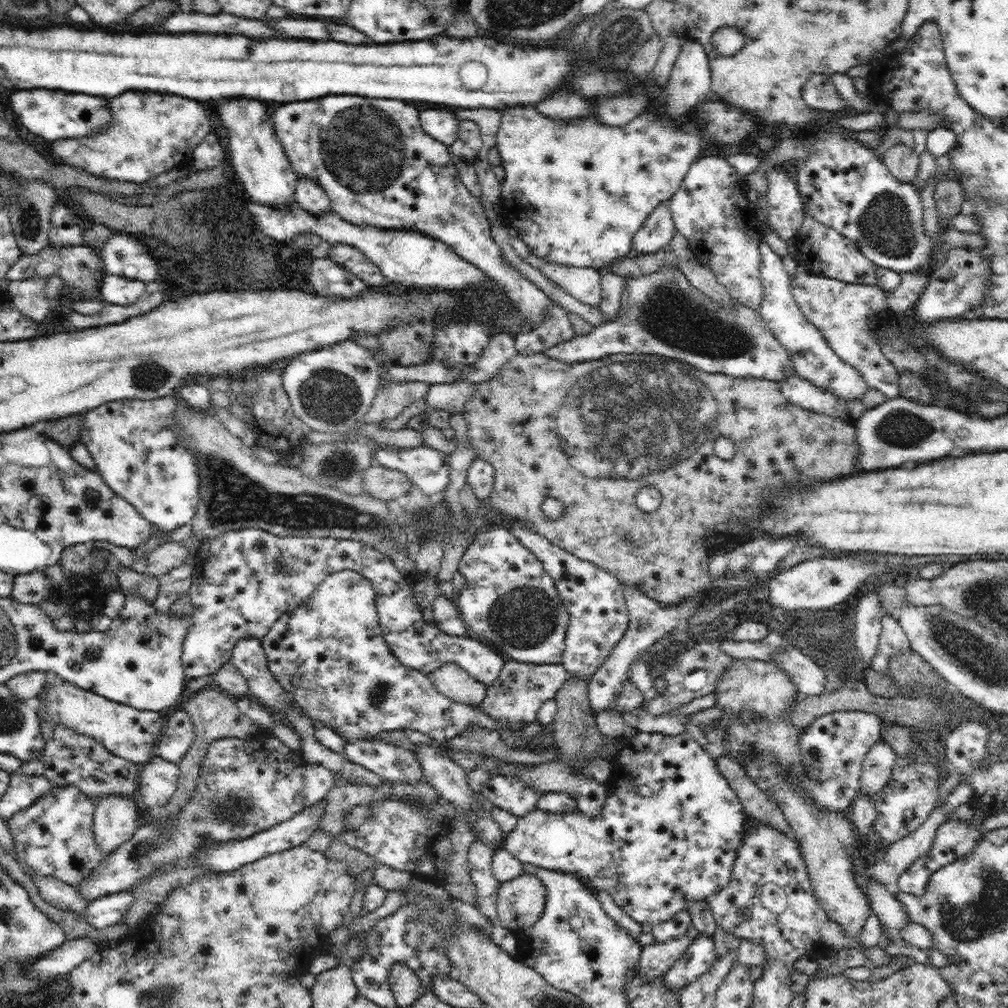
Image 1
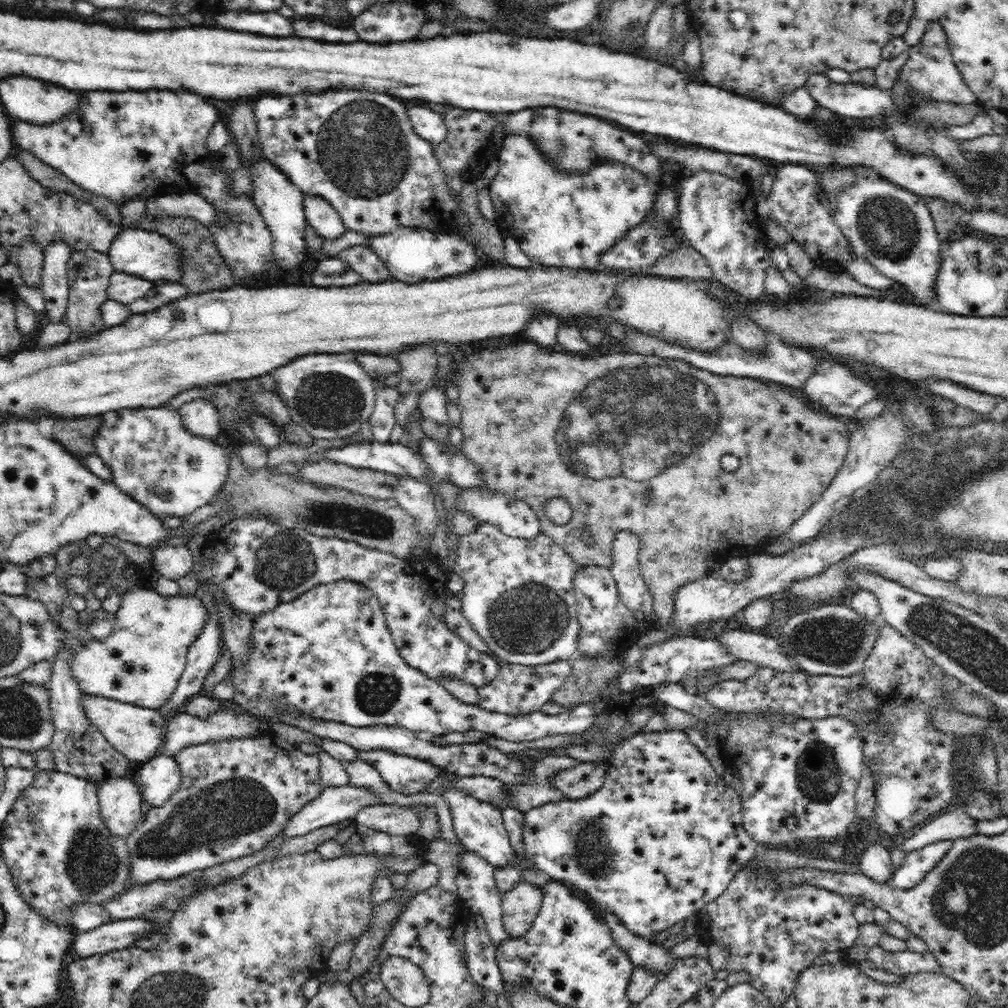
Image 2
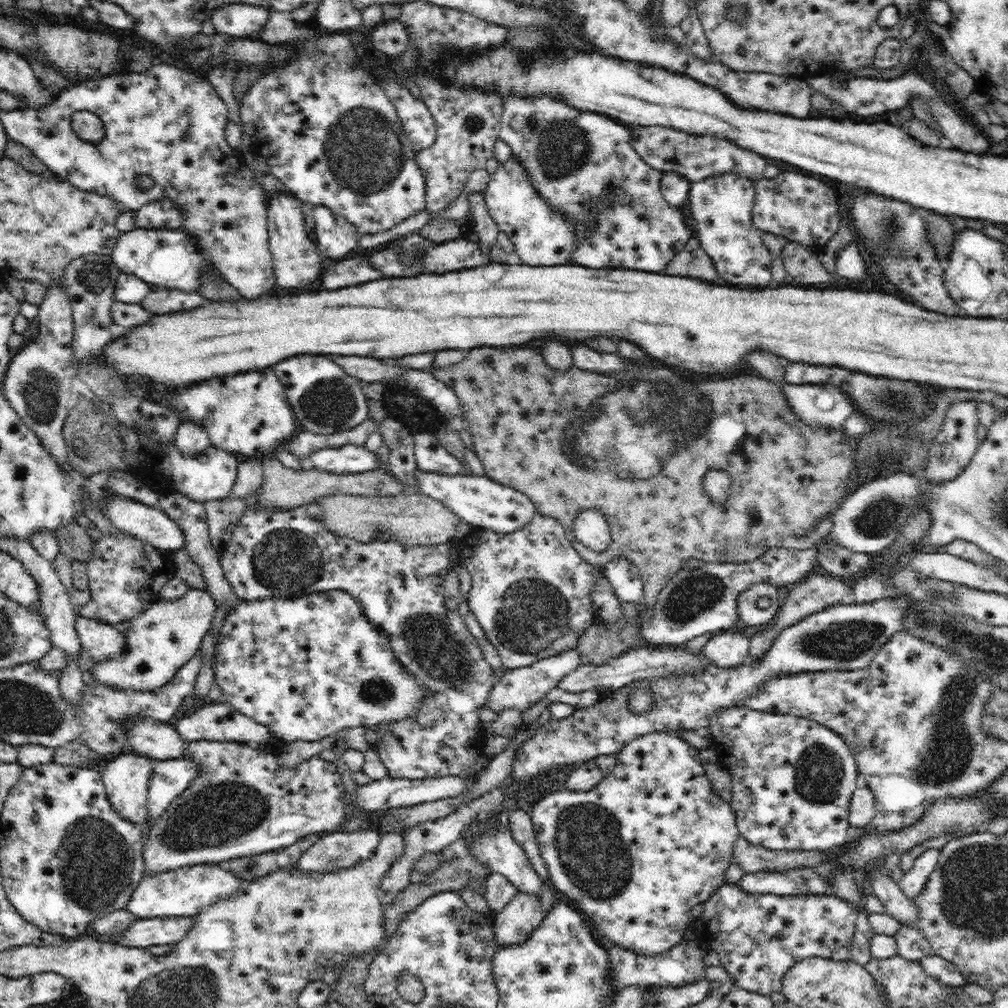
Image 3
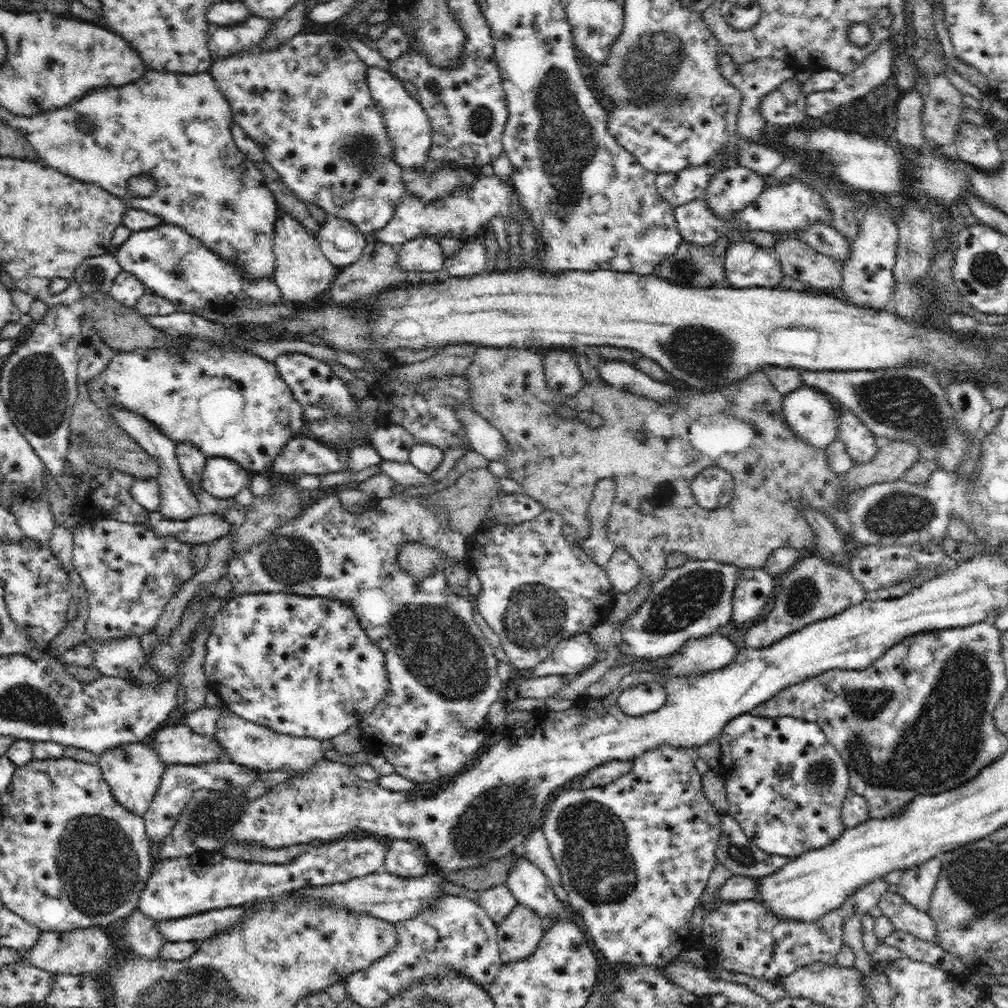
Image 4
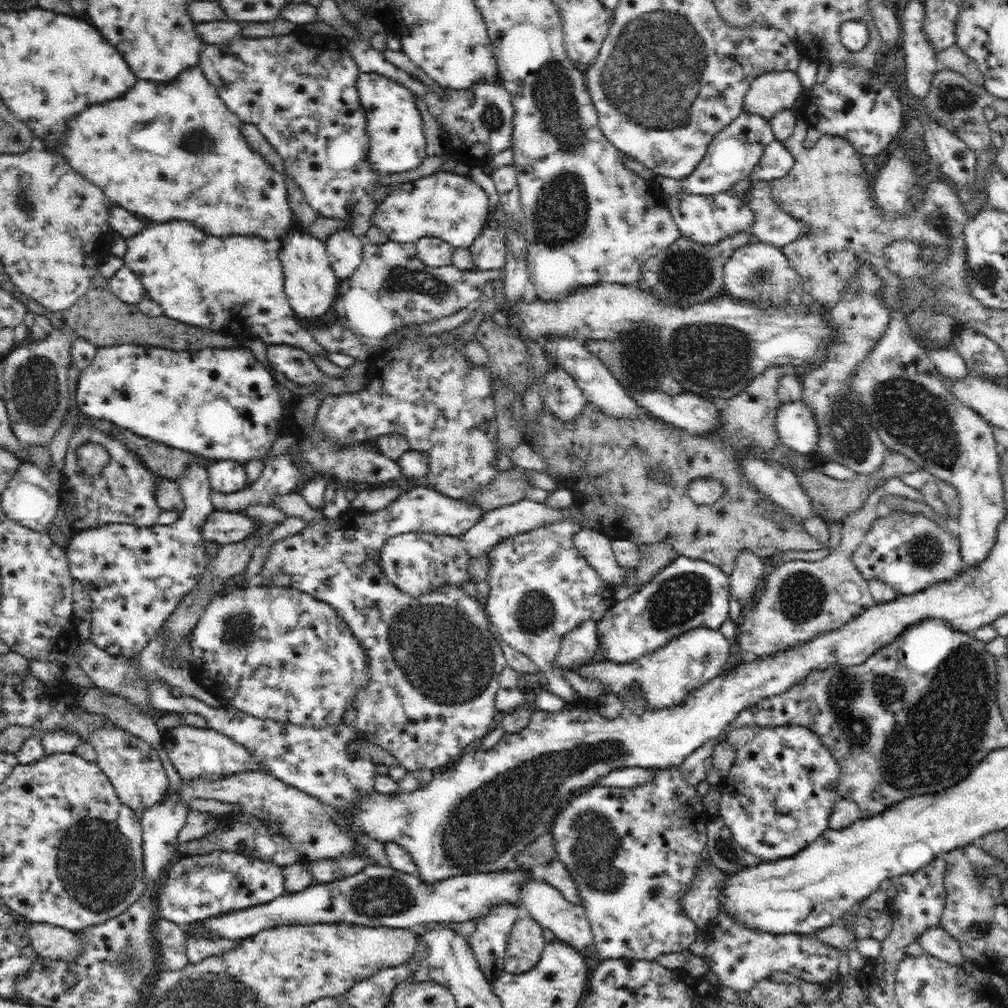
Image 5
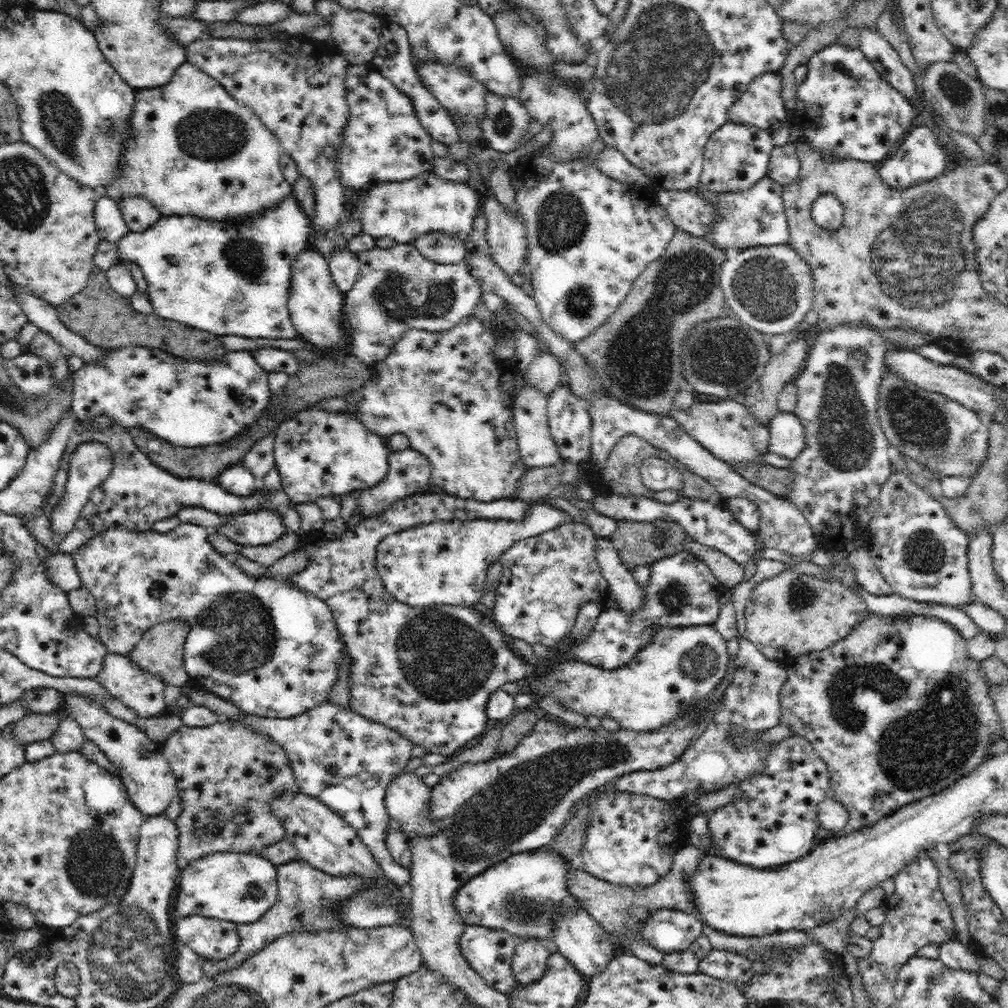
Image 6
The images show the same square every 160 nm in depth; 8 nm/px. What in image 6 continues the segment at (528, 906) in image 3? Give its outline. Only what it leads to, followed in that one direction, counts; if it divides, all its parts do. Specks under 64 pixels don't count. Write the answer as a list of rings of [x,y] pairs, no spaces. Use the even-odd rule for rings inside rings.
[[[534,937],[522,939],[511,963],[513,977],[520,985],[538,981],[544,976],[550,956],[545,942]]]

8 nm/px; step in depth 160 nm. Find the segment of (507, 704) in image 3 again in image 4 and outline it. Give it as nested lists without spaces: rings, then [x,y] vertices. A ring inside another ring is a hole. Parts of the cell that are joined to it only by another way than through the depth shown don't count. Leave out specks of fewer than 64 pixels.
[[[588,633],[574,634],[558,642],[554,652],[533,668],[534,677],[574,677],[595,664],[598,651]]]

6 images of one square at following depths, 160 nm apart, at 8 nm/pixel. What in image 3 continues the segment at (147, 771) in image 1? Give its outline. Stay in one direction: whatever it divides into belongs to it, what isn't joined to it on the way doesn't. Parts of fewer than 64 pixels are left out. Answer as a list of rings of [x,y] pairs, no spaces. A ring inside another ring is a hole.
[[[180,757],[168,760],[152,761],[147,792],[148,815],[150,825],[160,820],[160,816],[168,810],[174,798],[179,797],[199,773],[197,762]]]

